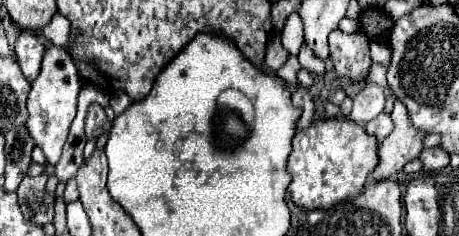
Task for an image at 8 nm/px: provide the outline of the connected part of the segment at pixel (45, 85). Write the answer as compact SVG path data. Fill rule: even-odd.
M52 46L46 50L44 60L42 60L42 70L38 78L32 82L32 90L28 94L28 130L36 146L42 148L46 162L54 166L60 160L62 146L66 144L70 124L76 116L76 100L80 92L80 76L78 68L72 60L72 56L58 46Z

